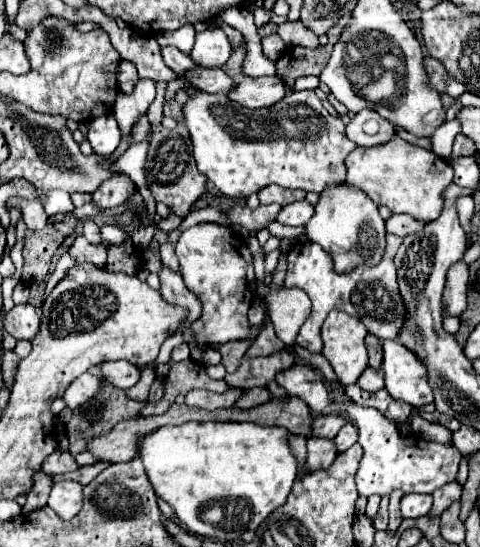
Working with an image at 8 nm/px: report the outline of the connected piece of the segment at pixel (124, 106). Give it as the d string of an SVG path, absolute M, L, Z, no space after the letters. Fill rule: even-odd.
M140 79L136 83L136 89L128 97L116 99L112 113L122 129L122 143L118 145L118 151L109 156L109 159L117 159L128 149L128 135L130 135L136 119L140 119L140 115L146 115L150 103L154 101L154 95L156 95L156 83L150 79Z

